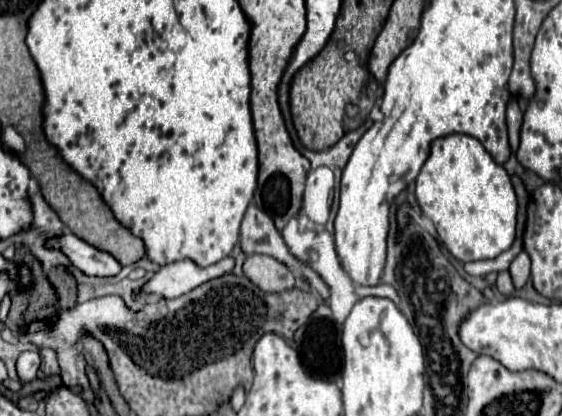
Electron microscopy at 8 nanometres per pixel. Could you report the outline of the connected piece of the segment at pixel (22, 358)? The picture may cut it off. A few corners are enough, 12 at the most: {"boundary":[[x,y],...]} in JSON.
{"boundary":[[25,351],[17,359],[21,383],[35,379],[41,355]]}

